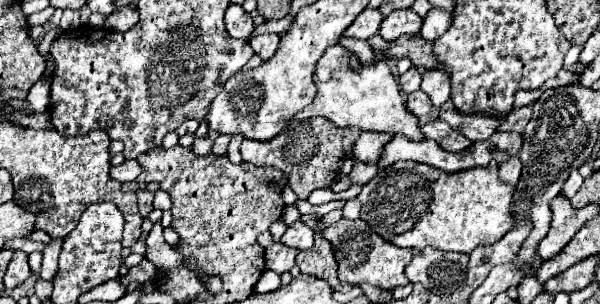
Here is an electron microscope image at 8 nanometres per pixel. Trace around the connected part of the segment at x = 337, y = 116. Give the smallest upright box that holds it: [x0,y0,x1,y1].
[298,44,424,140]

